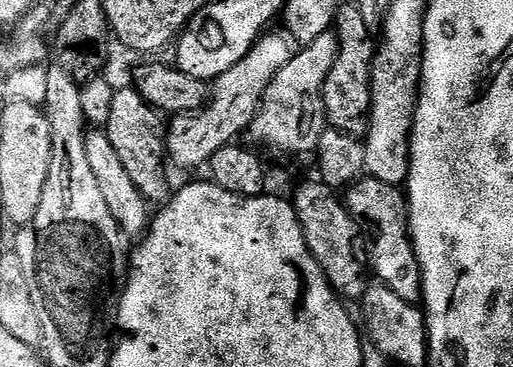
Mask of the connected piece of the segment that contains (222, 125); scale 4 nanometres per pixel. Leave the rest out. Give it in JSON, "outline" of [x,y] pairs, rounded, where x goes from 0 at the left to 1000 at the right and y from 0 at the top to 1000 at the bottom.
{"outline":[[[558,87],[528,90],[515,90],[497,128],[481,144],[478,163],[470,163],[470,174],[454,174],[446,196],[419,215],[404,289],[380,311],[343,313],[331,330],[326,349],[326,420],[333,441],[337,436],[353,458],[398,455],[409,444],[425,406],[460,384],[460,373],[487,346],[532,207],[540,207],[540,196],[556,185],[556,174],[563,174],[563,163],[571,163],[579,144],[571,95]]]}

